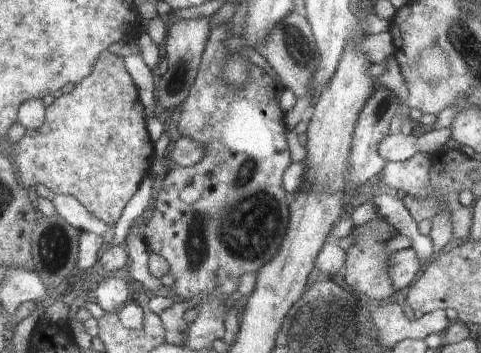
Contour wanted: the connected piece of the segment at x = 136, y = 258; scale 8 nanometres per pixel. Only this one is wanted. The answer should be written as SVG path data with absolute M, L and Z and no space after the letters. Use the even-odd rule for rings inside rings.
M129 233L124 241L124 247L129 255L130 269L132 277L141 281L143 287L150 290L161 290L165 286L160 282L160 279L152 277L148 269L149 254L145 239L138 234Z

